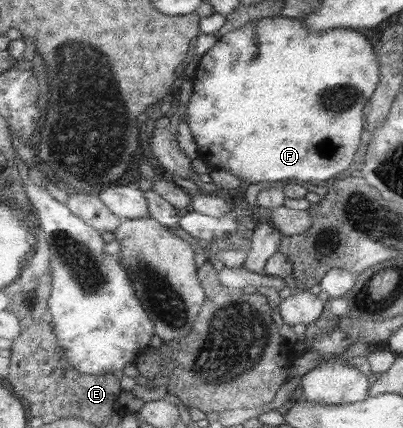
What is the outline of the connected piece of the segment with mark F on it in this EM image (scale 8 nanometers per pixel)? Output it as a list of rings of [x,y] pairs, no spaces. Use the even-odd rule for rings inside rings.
[[[269,16],[258,23],[258,33],[251,30],[251,25],[221,38],[216,45],[203,57],[197,76],[194,78],[194,94],[185,111],[185,121],[188,122],[196,143],[199,147],[199,156],[203,160],[228,170],[251,183],[284,181],[299,182],[308,180],[312,184],[325,184],[339,174],[349,170],[355,164],[355,156],[363,142],[365,132],[365,110],[372,102],[382,82],[382,64],[373,42],[357,29],[335,28],[335,30],[311,30],[304,19],[289,18],[287,16]]]

